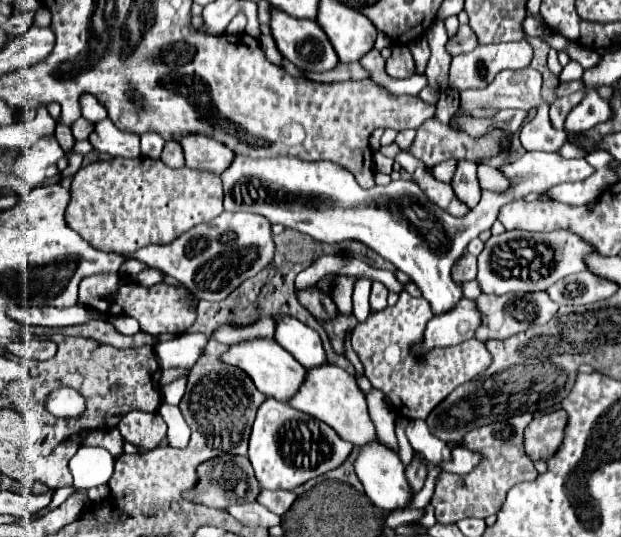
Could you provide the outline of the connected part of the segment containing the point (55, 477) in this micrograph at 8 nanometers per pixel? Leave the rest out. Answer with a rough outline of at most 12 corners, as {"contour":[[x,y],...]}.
{"contour":[[60,443],[36,479],[52,489],[70,487],[74,443]]}

